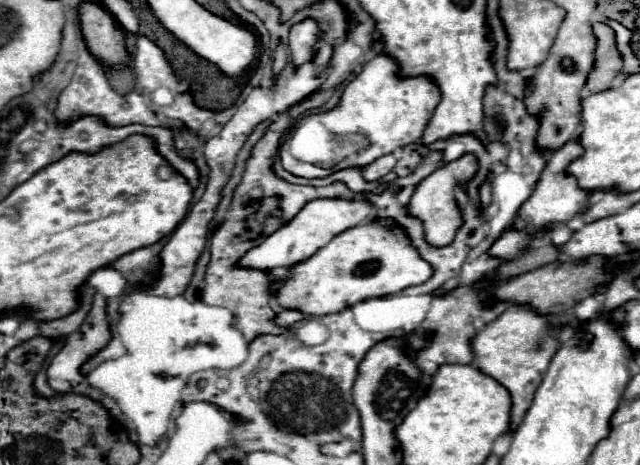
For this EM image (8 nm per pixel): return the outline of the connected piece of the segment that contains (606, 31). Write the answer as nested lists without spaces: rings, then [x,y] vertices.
[[[594,23],[594,33],[598,35],[598,51],[596,51],[596,67],[590,73],[586,87],[590,91],[606,91],[614,77],[620,75],[624,59],[618,53],[616,33],[608,23]]]

